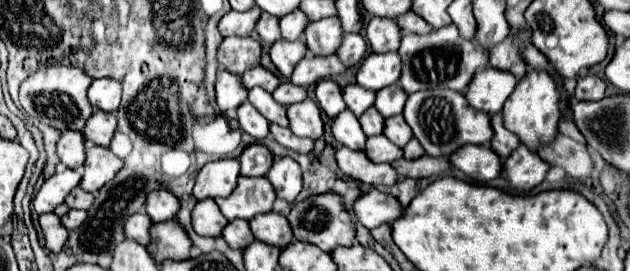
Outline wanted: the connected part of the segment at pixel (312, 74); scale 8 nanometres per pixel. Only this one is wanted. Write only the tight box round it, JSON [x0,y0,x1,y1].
[292,55,346,87]

